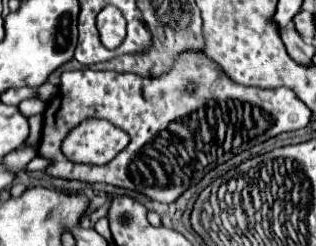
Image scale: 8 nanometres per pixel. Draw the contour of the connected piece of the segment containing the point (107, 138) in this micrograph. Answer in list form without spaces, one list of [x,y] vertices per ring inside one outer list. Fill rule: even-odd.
[[[83,119],[67,133],[61,143],[61,151],[76,164],[104,165],[123,150],[129,141],[127,133],[106,120]]]

